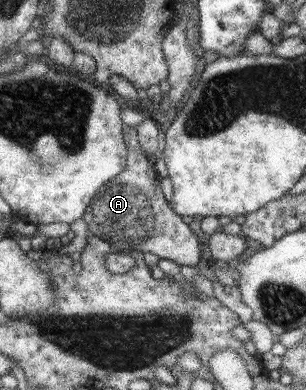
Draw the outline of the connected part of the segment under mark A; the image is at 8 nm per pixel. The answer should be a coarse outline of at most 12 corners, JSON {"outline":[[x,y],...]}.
{"outline":[[123,125],[126,166],[82,216],[108,249],[196,266],[195,235]]}

